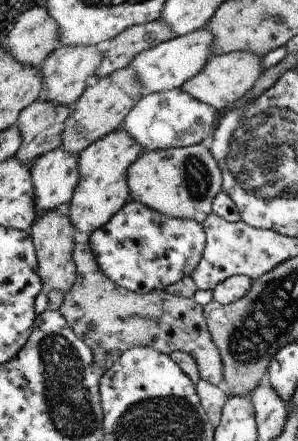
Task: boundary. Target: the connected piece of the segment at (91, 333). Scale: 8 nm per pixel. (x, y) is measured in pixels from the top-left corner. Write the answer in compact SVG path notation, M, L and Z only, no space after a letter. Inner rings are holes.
M88 243L75 244L74 259L75 284L63 294L59 311L75 335L94 350L95 363L102 370L112 367L123 352L148 345L168 355L176 351L189 354L196 361L202 380L214 386L222 382L222 356L211 339L201 304L193 298L171 295L165 290L142 293L121 287L102 272Z

